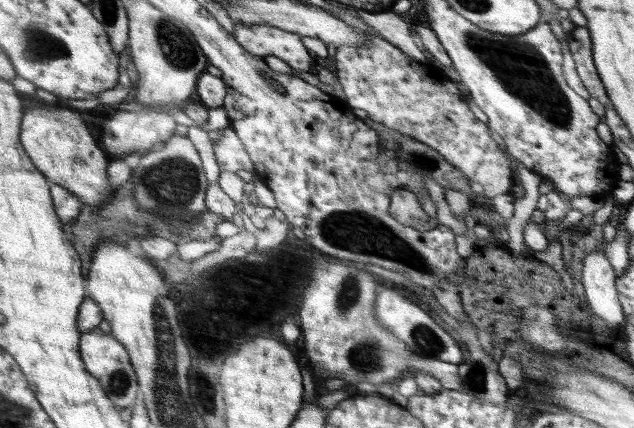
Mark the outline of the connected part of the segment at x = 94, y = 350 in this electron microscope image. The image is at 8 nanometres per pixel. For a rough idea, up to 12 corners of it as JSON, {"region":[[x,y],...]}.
{"region":[[98,326],[81,357],[107,398],[133,406],[138,381],[126,348]]}

